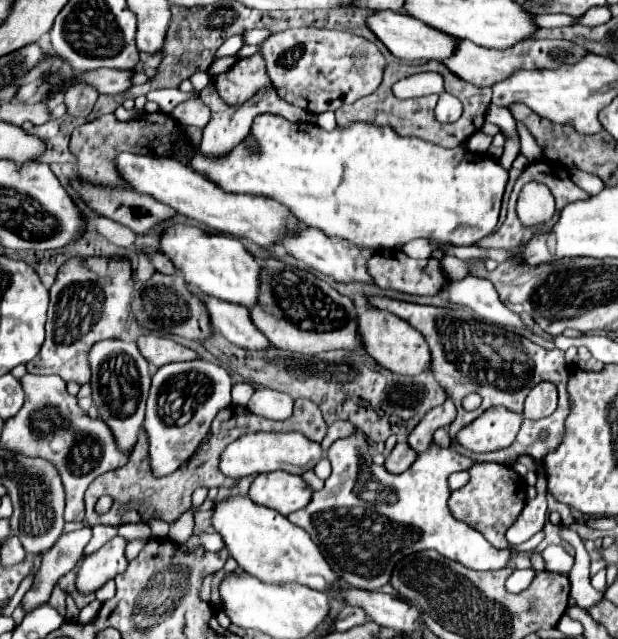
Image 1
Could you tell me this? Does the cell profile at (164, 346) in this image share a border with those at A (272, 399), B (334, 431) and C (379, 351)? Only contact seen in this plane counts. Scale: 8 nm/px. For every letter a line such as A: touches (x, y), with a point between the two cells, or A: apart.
A: apart
B: apart
C: apart

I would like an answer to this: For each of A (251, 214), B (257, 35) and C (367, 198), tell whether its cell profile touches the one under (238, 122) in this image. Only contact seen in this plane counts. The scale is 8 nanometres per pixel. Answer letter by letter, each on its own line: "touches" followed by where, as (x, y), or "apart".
A: apart
B: apart
C: touches (249, 131)

